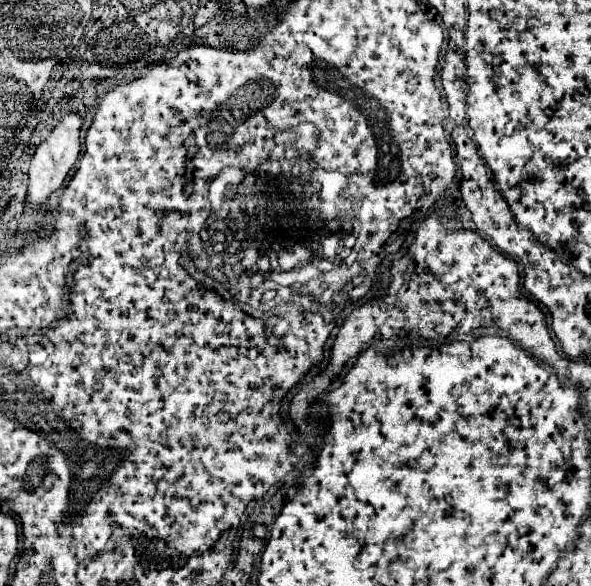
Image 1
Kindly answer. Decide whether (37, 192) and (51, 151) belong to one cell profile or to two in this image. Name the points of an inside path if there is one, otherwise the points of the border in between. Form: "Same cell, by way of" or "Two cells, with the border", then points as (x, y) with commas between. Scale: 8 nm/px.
Same cell, by way of (46, 160)

